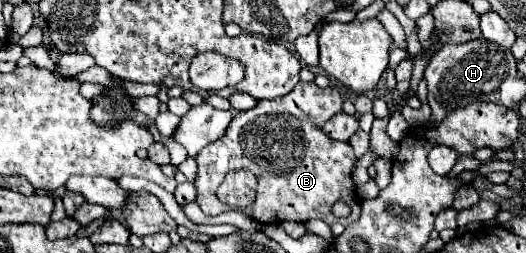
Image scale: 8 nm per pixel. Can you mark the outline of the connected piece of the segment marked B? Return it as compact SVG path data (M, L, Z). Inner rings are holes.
M298 82L290 94L272 98L272 100L262 100L252 110L236 114L228 126L228 132L220 140L202 148L200 154L196 156L196 162L198 162L198 174L194 180L194 186L198 192L196 204L208 216L218 216L226 212L226 206L222 206L222 202L216 198L216 188L220 186L220 180L230 170L244 168L244 170L252 170L260 184L260 194L256 196L256 202L252 202L252 206L246 208L246 214L262 224L280 224L286 220L304 224L312 218L320 218L328 226L332 226L334 222L340 222L344 226L356 222L360 218L360 202L354 196L354 182L350 176L356 164L352 146L348 142L334 142L322 132L322 124L328 122L340 110L342 110L342 96L336 88L318 88L314 82ZM336 200L342 200L350 206L352 210L350 216L346 218L334 216L332 206Z

